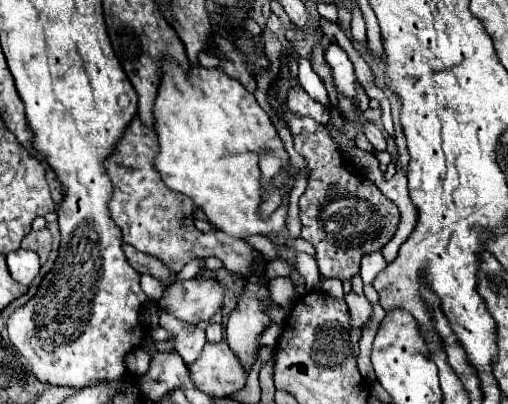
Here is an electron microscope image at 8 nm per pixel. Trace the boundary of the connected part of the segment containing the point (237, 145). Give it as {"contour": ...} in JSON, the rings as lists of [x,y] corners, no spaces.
{"contour":[[[167,63],[167,67],[163,67],[163,79],[155,97],[153,119],[153,129],[159,143],[159,153],[155,155],[155,169],[161,173],[161,179],[169,189],[187,195],[197,207],[203,209],[211,223],[215,223],[223,233],[231,237],[245,239],[255,233],[267,235],[285,229],[289,197],[285,199],[287,203],[283,203],[271,215],[271,219],[263,221],[259,217],[261,171],[257,165],[257,157],[263,149],[273,149],[285,161],[289,159],[289,155],[269,115],[259,107],[255,97],[239,81],[221,73],[217,67],[207,69],[201,65],[191,65],[187,71],[183,71],[177,63]]]}

